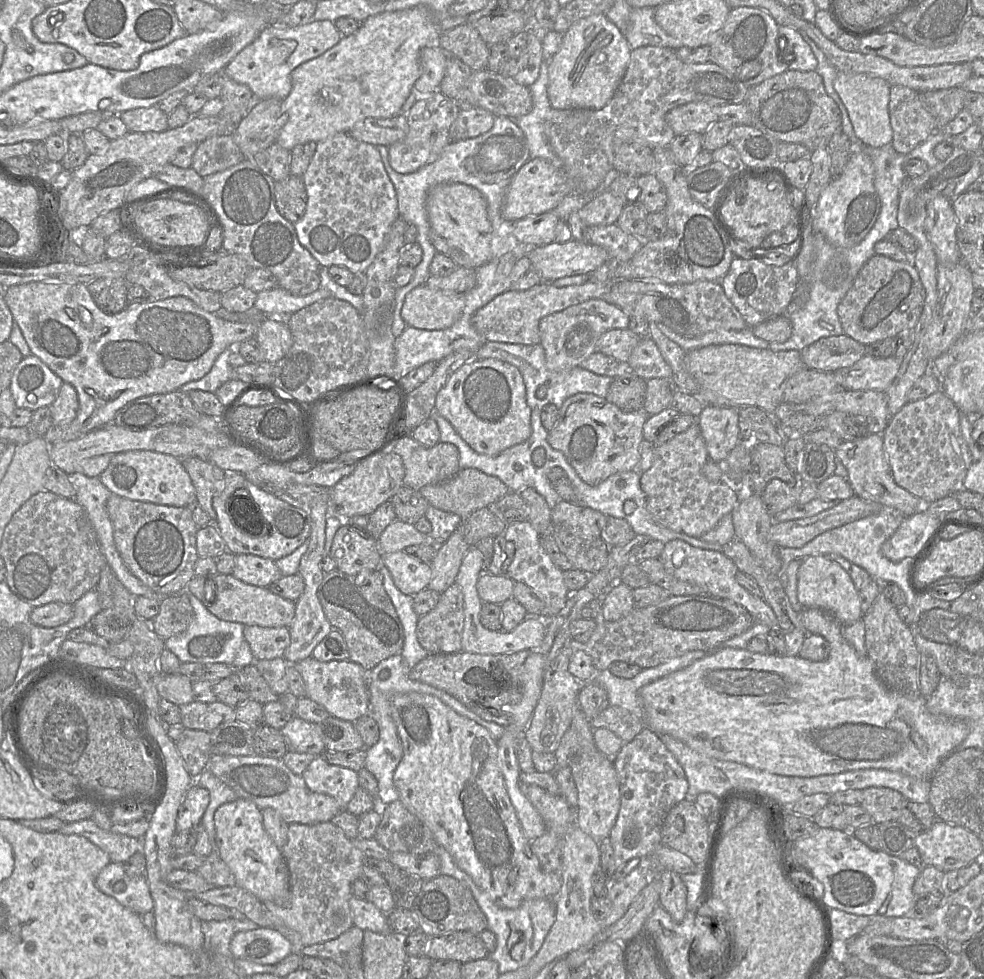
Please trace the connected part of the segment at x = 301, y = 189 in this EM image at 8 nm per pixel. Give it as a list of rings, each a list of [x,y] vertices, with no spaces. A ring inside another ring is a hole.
[[[290,174],[283,180],[274,181],[275,202],[278,212],[289,222],[294,224],[300,220],[307,206],[307,192],[301,177]]]

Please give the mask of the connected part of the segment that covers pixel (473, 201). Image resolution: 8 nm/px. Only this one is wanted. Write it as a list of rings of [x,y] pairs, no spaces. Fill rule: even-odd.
[[[440,183],[428,192],[426,209],[429,237],[437,253],[451,258],[457,267],[476,269],[492,260],[488,204],[479,190],[462,183]]]

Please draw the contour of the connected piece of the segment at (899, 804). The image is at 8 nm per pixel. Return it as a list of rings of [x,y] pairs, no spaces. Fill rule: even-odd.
[[[869,787],[862,791],[861,806],[871,815],[872,821],[881,824],[899,818],[909,801],[898,791],[887,787]]]

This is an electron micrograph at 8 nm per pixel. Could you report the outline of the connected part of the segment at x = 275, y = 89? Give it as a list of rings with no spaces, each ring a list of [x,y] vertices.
[[[312,20],[296,27],[269,24],[221,73],[239,84],[246,85],[256,100],[277,98],[284,101],[292,89],[292,71],[300,64],[322,55],[342,37],[334,22],[330,20]]]

